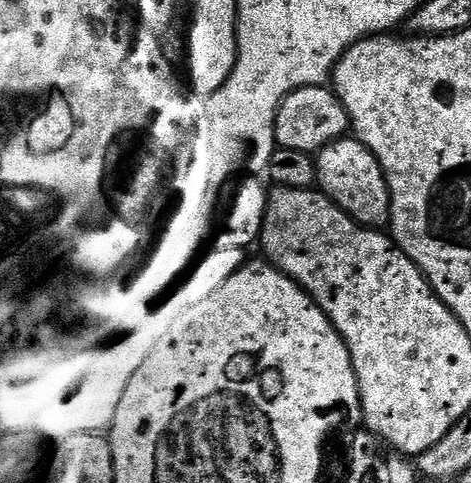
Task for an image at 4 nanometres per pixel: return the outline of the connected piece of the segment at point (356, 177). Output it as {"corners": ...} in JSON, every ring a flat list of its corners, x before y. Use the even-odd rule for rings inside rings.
{"corners":[[347,135,341,141,334,141,331,145,316,154,318,162,318,185,321,192,325,193,339,209,350,214,359,225,381,230,390,224,390,187,386,182,386,172,383,171,376,155,362,141]]}

